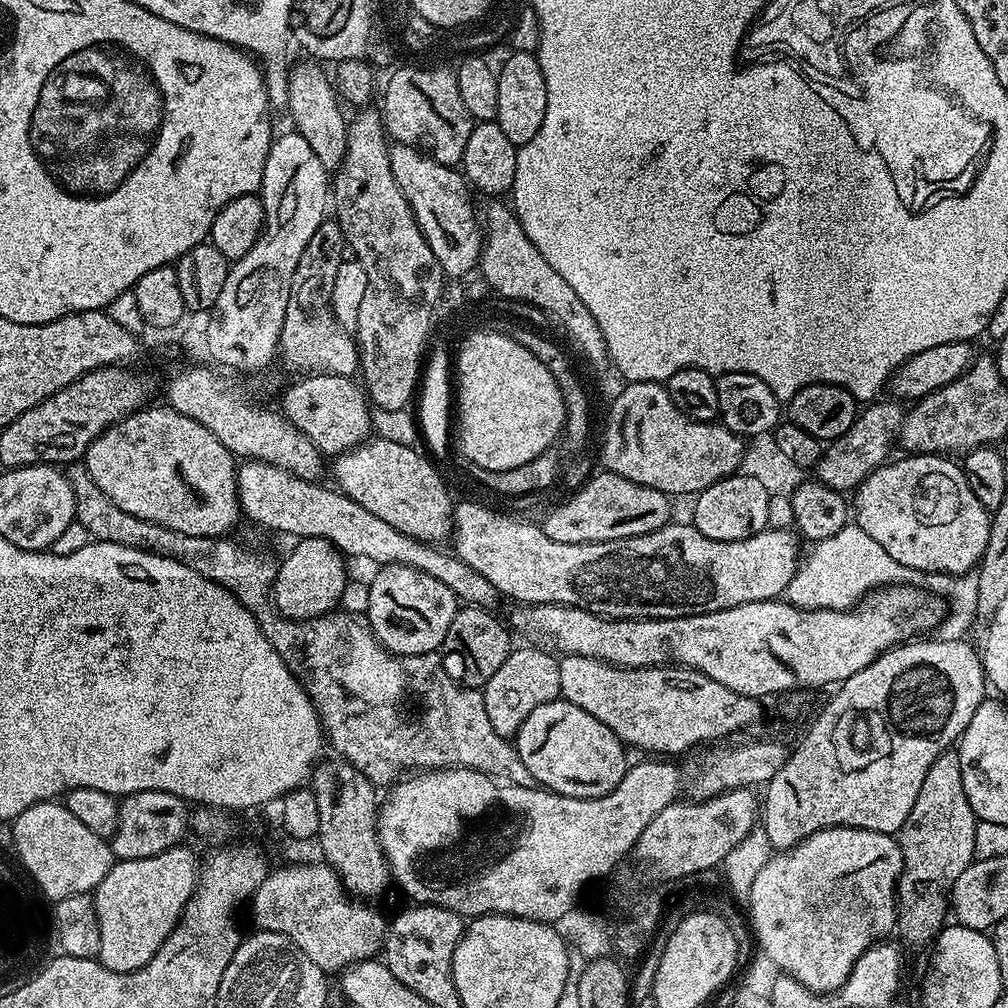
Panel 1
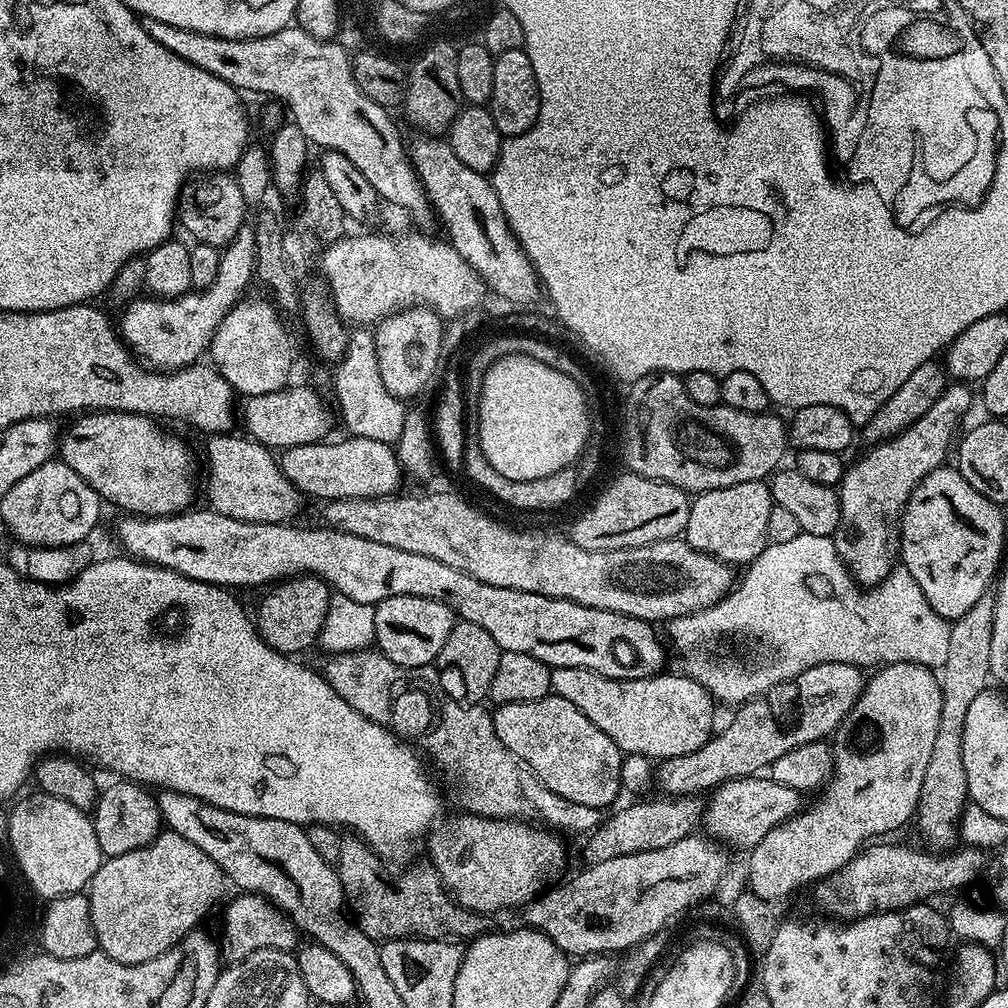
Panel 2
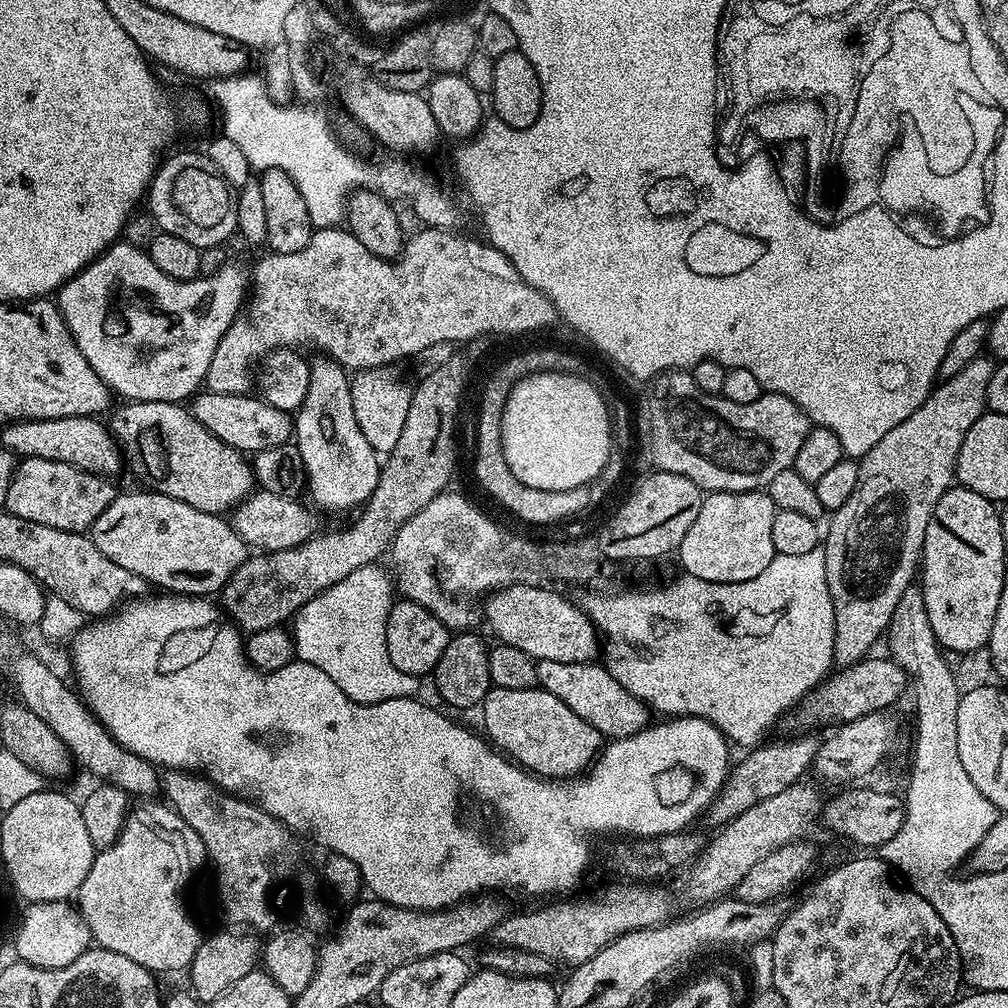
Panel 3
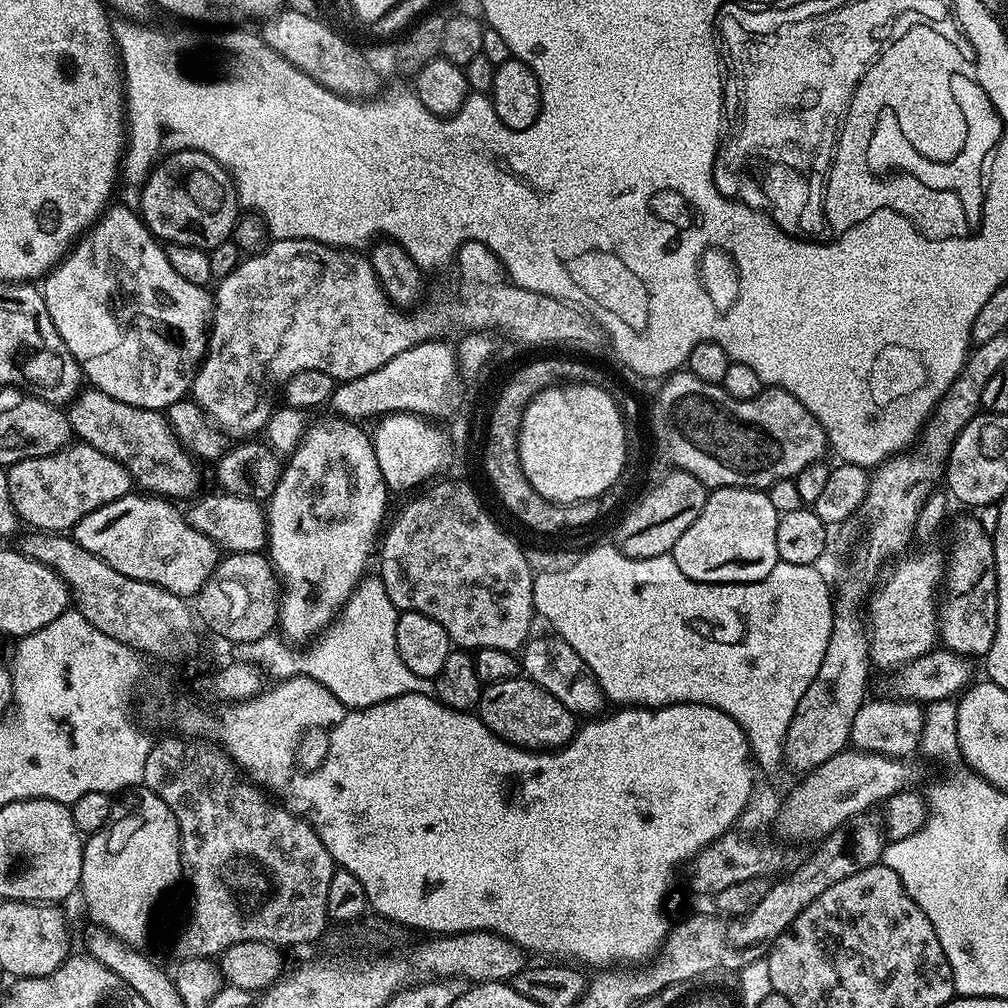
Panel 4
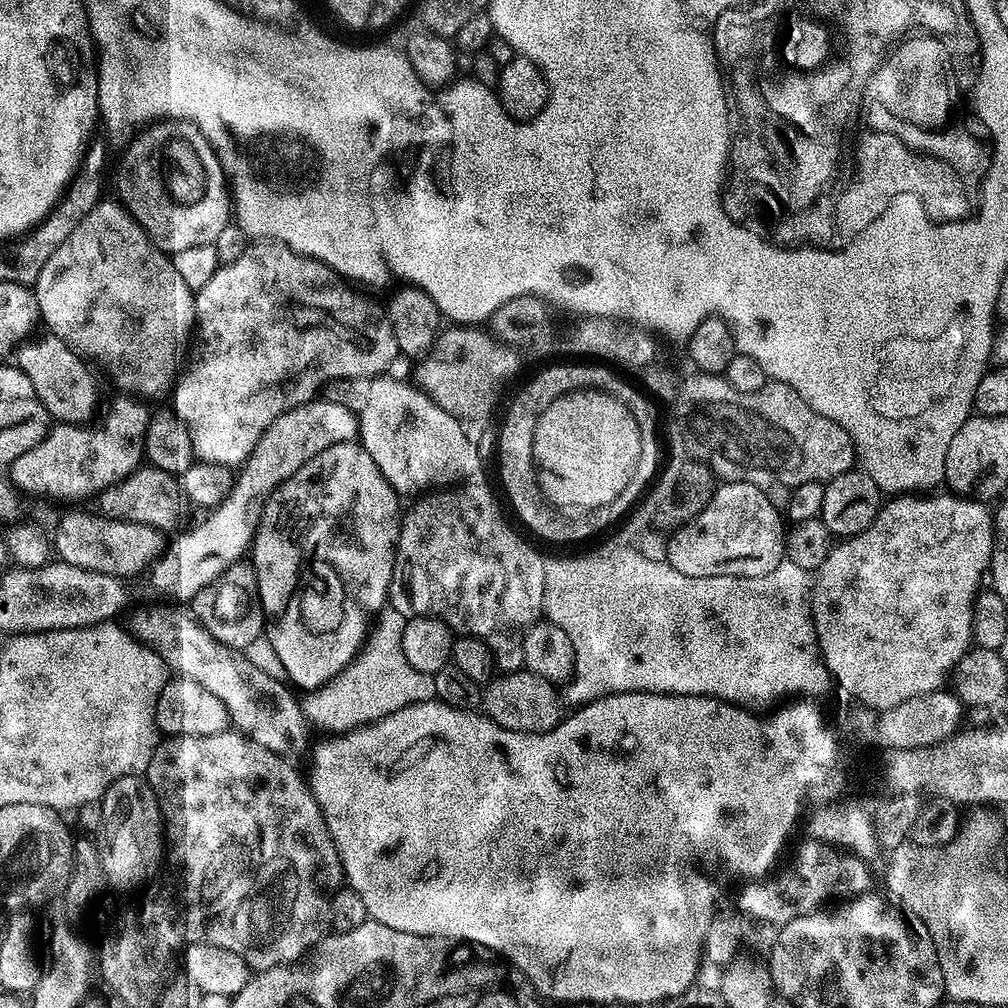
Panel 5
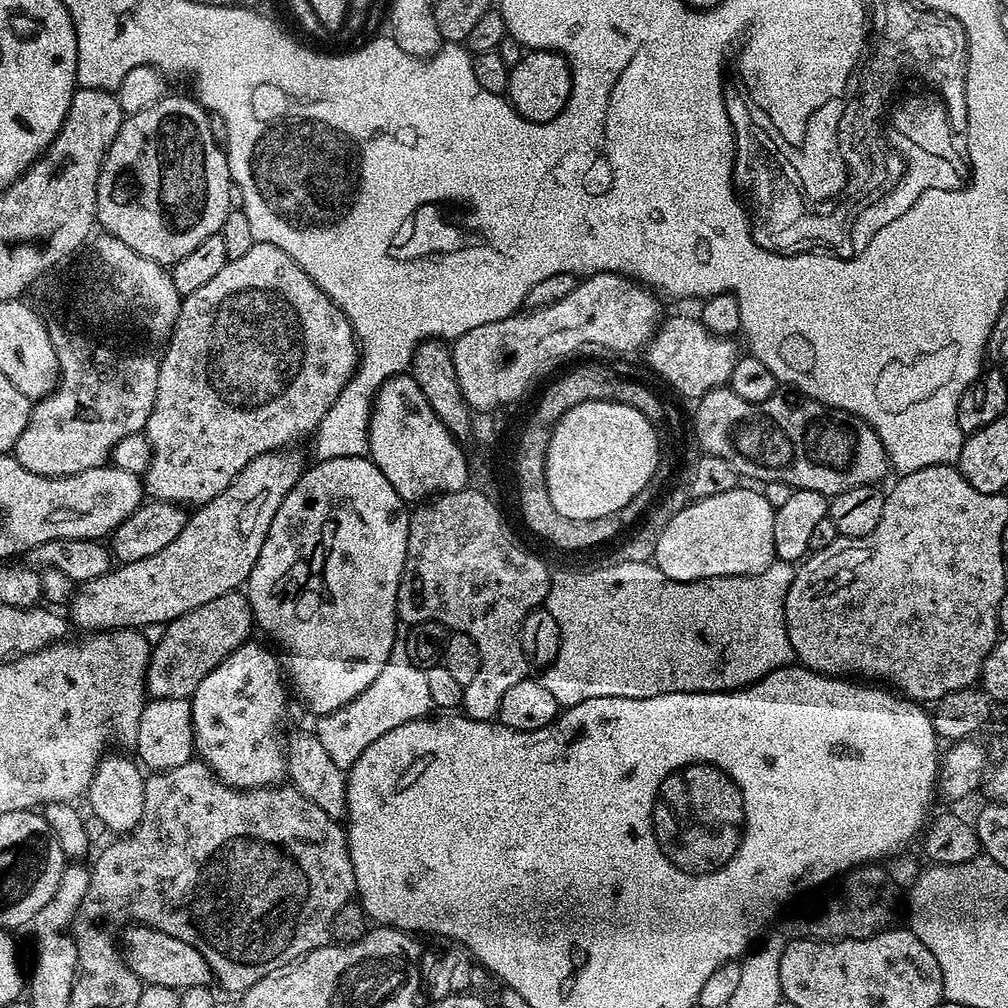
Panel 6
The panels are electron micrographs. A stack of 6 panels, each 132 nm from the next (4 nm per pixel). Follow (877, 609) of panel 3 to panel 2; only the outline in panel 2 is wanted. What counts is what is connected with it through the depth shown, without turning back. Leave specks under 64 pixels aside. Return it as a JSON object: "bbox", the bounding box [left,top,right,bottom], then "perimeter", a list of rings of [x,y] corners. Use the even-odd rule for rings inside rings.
{"bbox":[834,382,972,586],"perimeter":[[[964,382],[949,383],[938,402],[934,402],[918,422],[889,440],[873,443],[861,460],[847,465],[838,485],[842,518],[834,537],[835,555],[857,585],[875,586],[897,567],[904,507],[922,478],[941,467],[947,456],[949,459],[950,449],[958,436],[956,427],[972,408],[972,392],[968,388],[971,387]]]}

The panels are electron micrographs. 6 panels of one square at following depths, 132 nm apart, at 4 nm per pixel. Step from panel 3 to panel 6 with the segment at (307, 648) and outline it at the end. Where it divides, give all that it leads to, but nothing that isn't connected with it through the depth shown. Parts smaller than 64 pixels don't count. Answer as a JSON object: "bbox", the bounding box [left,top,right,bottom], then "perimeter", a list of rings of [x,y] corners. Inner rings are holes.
{"bbox":[314,638,433,770],"perimeter":[[[397,638],[392,647],[390,658],[382,668],[382,674],[370,684],[358,698],[354,698],[344,708],[319,717],[315,721],[314,734],[326,754],[338,767],[347,770],[370,745],[378,742],[384,734],[390,734],[398,726],[411,720],[423,720],[433,711],[430,686],[426,682],[426,671],[408,657],[408,646],[403,639]]]}

